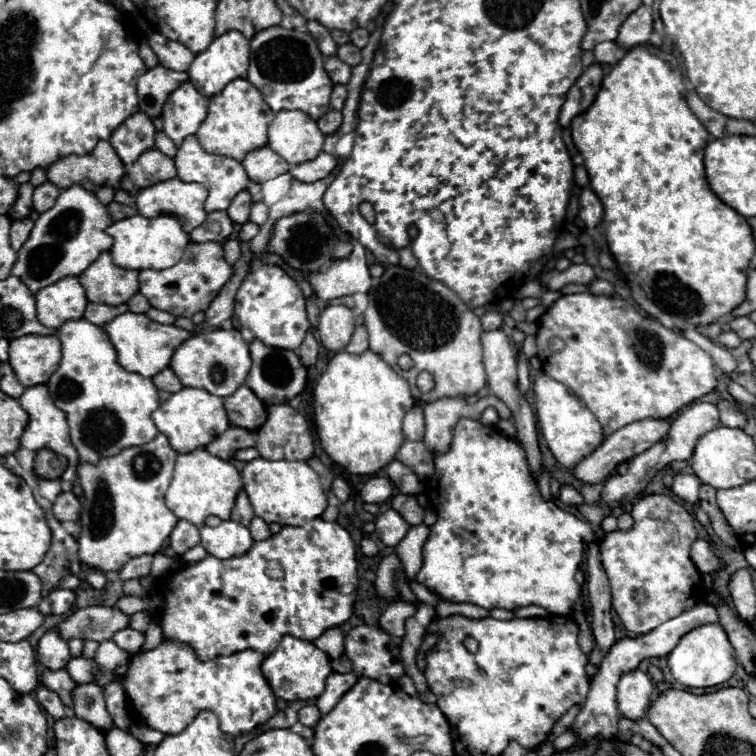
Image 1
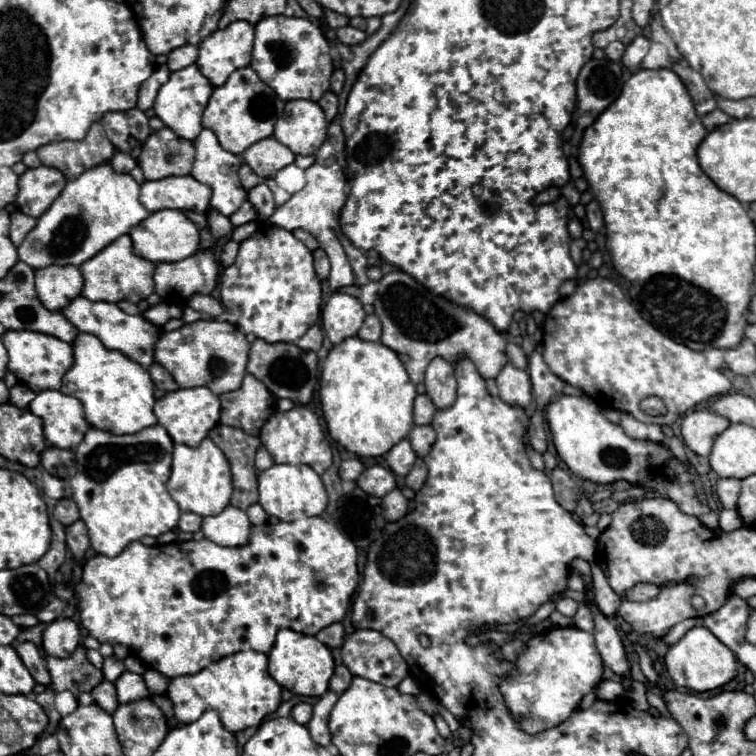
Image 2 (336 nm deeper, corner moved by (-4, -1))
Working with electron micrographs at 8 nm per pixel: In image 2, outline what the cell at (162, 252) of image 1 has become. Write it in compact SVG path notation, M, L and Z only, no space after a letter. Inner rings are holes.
M161 209L151 213L141 225L133 227L129 233L133 239L135 253L153 261L153 263L171 263L171 261L181 261L197 253L199 249L199 229L195 223L179 209Z

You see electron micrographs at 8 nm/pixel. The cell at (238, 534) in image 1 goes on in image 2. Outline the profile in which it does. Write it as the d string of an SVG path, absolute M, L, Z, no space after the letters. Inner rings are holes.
M227 505L219 515L203 517L201 531L205 533L207 539L211 539L217 545L237 547L245 545L251 531L251 521L245 511Z

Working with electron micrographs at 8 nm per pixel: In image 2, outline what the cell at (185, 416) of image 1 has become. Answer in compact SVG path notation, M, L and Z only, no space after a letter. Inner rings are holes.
M191 387L191 389L177 389L163 395L161 399L157 399L153 411L175 443L185 443L193 447L199 445L207 437L207 433L219 423L221 405L219 405L219 397L211 393L207 387Z

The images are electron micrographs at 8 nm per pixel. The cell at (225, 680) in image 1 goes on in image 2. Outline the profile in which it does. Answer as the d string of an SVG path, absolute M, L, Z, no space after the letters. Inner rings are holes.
M241 651L227 655L195 675L183 675L169 681L167 689L173 701L175 717L181 723L193 723L207 709L217 709L221 723L231 733L257 727L263 717L273 713L281 703L281 685L267 671L267 655L257 651Z

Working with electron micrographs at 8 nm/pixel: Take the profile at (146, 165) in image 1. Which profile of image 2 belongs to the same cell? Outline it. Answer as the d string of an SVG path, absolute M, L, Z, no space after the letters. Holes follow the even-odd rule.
M163 127L153 131L143 143L139 167L145 179L163 179L169 175L189 175L195 161L195 147L191 141L175 135L173 129Z

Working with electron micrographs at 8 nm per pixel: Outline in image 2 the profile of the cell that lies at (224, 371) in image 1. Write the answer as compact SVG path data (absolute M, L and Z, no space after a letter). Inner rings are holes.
M195 321L189 325L183 325L175 331L163 331L159 333L155 341L155 353L153 359L163 365L179 387L199 387L207 385L215 395L229 393L241 385L241 379L245 375L247 365L247 353L249 343L237 327L225 321Z

